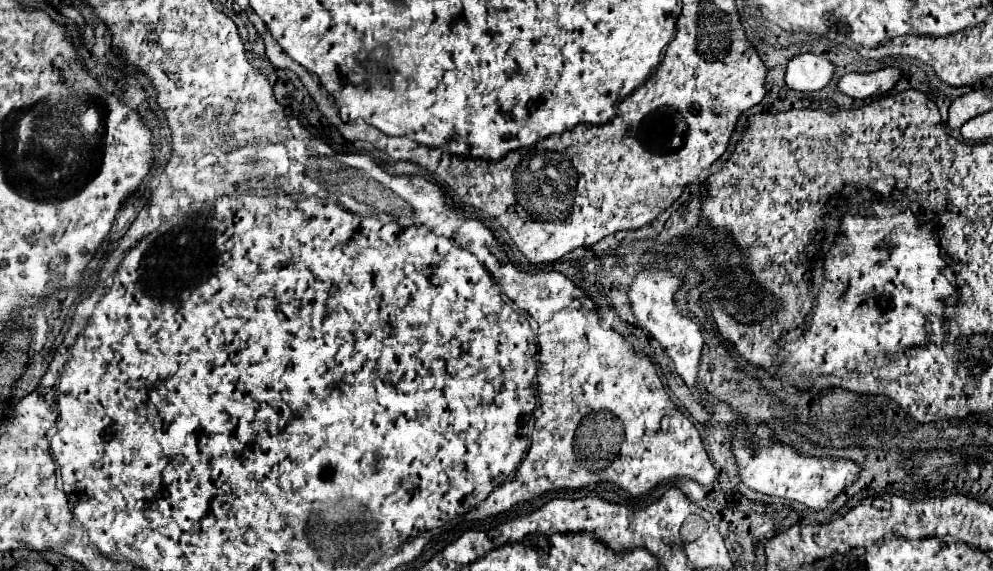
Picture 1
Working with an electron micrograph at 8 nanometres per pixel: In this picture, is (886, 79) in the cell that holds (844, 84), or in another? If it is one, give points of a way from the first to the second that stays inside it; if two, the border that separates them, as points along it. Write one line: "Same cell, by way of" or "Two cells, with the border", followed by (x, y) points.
Same cell, by way of (860, 88)

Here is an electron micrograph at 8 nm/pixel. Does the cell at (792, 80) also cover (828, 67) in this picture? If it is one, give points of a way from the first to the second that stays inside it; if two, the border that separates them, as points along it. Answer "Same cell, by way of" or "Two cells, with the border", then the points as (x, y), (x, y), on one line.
Same cell, by way of (810, 77)

